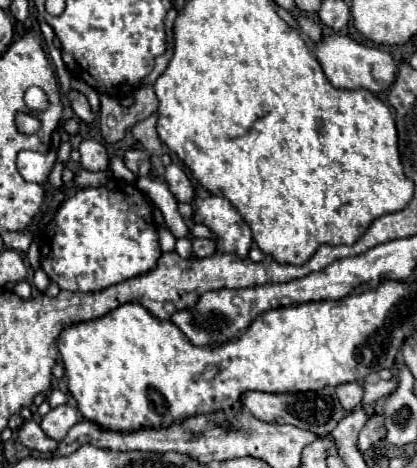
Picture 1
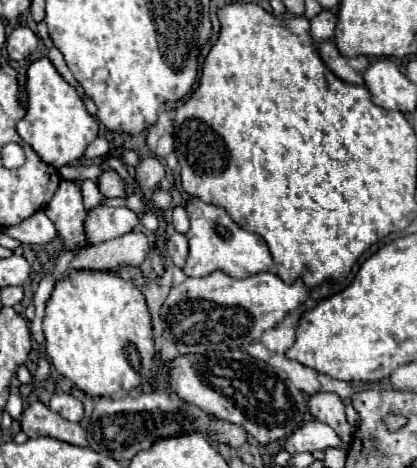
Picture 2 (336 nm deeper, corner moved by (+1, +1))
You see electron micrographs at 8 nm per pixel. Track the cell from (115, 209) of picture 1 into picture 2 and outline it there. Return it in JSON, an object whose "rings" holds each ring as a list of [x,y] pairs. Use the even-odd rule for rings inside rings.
{"rings":[[[62,181],[46,207],[46,215],[58,229],[64,247],[84,243],[84,219],[88,211],[82,203],[82,191],[72,181]]]}

